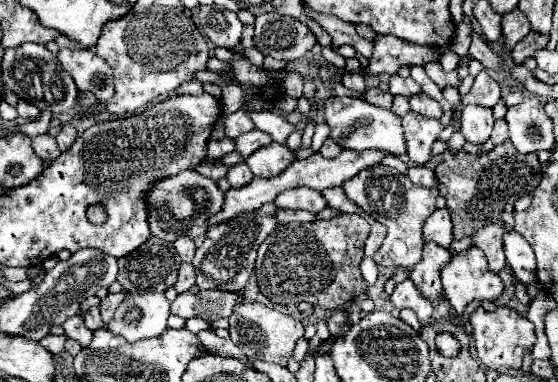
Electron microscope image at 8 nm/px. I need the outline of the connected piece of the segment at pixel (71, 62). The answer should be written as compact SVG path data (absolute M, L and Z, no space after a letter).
M58 50L58 62L74 78L80 90L90 90L100 102L108 102L114 94L112 68L96 56L94 50Z

